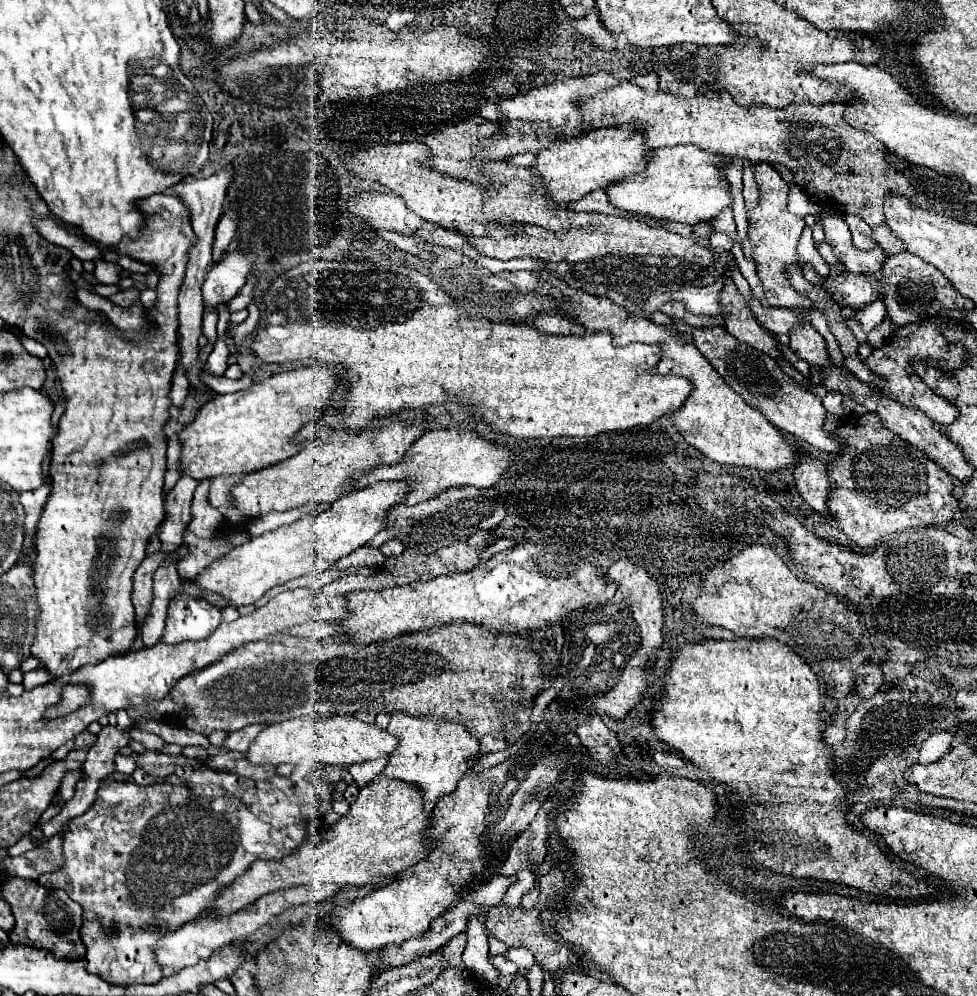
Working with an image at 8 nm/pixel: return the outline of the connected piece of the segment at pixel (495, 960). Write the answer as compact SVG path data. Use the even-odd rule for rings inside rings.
M489 956L489 962L501 972L501 974L515 974L517 972L517 966L513 964L513 962L509 962L509 960L505 960L503 956Z

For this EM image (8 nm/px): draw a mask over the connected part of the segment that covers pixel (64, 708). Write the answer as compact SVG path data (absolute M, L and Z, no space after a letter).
M67 684L61 692L61 702L55 704L53 708L45 710L43 718L45 720L55 720L59 716L67 716L77 712L79 708L91 704L91 690L81 686L81 684Z

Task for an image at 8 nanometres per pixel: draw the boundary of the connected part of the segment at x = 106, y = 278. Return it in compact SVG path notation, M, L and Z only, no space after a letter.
M95 260L95 280L99 284L117 284L119 282L119 266L109 266L109 262Z

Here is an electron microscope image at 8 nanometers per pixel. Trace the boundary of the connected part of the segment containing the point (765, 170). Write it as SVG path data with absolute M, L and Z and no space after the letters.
M765 162L753 164L753 170L755 170L755 182L759 188L759 204L757 204L755 212L747 216L747 222L749 222L747 236L753 246L751 252L753 252L753 260L755 260L755 272L763 284L765 298L773 306L781 306L781 308L811 306L809 298L795 292L795 288L791 288L791 284L787 284L787 278L783 278L785 266L797 264L797 242L805 228L805 222L803 222L803 218L787 212L789 186L783 182L779 172Z

